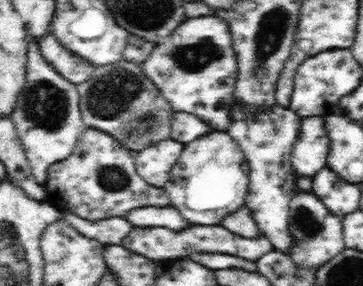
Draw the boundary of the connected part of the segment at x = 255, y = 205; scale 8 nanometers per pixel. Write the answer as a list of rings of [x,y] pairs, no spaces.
[[[233,99],[230,105],[228,133],[237,141],[248,164],[249,185],[244,207],[252,213],[253,221],[277,251],[288,251],[295,246],[291,236],[289,204],[298,191],[296,173],[292,169],[291,151],[300,133],[303,120],[290,107],[252,108]]]

